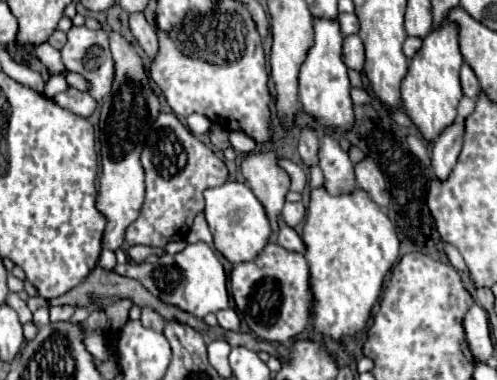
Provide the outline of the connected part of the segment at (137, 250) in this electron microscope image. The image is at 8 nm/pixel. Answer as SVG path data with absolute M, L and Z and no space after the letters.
M136 245L136 247L130 247L128 255L130 255L136 263L142 263L148 255L154 255L156 251L164 251L164 249L158 249L158 247L146 247L146 245Z

